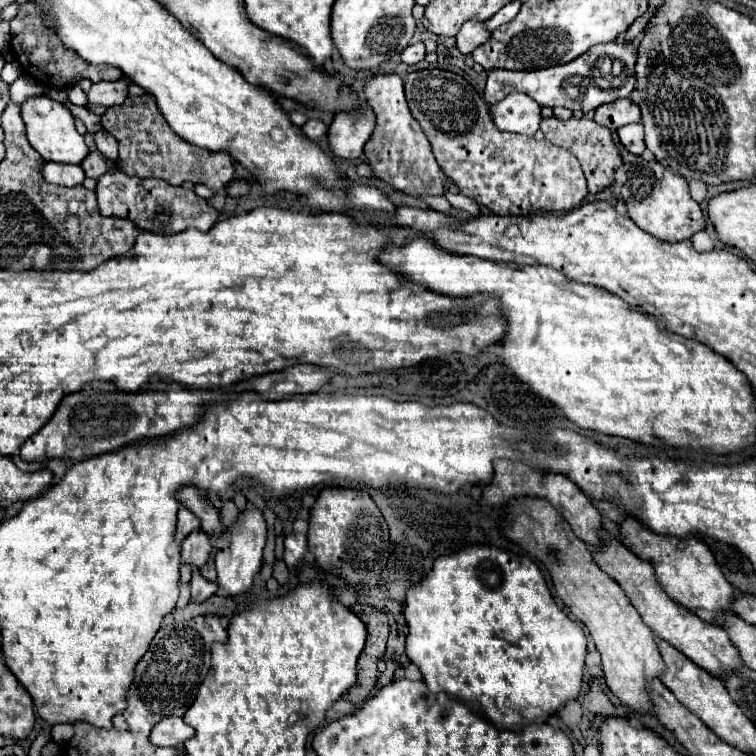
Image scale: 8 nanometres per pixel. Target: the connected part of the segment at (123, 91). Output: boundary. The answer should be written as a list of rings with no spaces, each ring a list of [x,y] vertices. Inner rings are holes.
[[[125,77],[117,81],[99,81],[89,89],[87,97],[89,97],[89,103],[99,103],[105,107],[121,105],[127,99],[127,87],[129,87],[129,81]]]

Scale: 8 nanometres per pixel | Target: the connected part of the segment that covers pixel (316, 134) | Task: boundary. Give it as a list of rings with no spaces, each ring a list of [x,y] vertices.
[[[311,119],[311,121],[307,121],[307,123],[301,127],[301,133],[303,133],[305,137],[309,137],[311,141],[315,141],[315,139],[319,139],[321,135],[327,133],[327,125],[321,123],[321,121],[317,121],[317,119]]]

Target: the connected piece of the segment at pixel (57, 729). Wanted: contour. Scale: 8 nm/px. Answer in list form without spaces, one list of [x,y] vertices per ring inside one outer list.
[[[55,725],[55,727],[53,727],[53,731],[51,731],[51,735],[53,735],[53,741],[55,741],[55,743],[69,741],[69,739],[73,737],[73,733],[75,733],[73,725]]]

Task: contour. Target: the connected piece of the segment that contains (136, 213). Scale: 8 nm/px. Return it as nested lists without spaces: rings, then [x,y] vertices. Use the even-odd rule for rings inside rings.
[[[109,171],[97,181],[95,193],[101,215],[129,219],[141,231],[149,231],[157,235],[175,235],[189,227],[195,227],[199,231],[209,231],[219,217],[219,211],[213,205],[209,205],[205,199],[197,197],[193,191],[183,187],[173,187],[167,181],[153,177],[139,179],[139,177],[127,177],[121,171]]]

